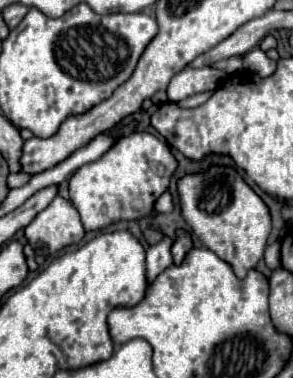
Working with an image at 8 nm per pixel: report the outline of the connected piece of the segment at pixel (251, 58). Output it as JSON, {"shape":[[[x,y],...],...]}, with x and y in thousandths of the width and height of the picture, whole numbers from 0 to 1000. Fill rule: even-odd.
{"shape":[[[874,124],[874,130],[860,130],[860,135],[846,135],[846,140],[833,146],[833,177],[840,177],[846,188],[867,188],[867,193],[894,198],[894,204],[915,204],[915,198],[928,198],[935,183],[942,183],[942,161],[915,156],[908,140],[894,135],[887,124]]]}

